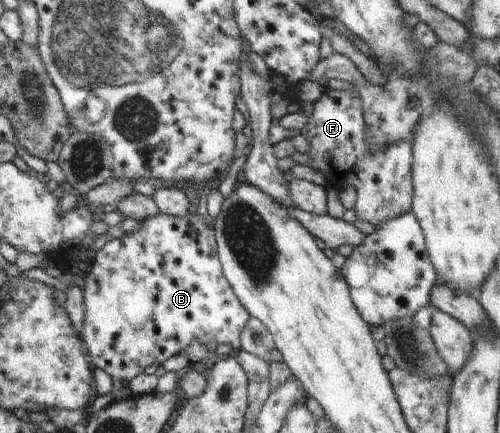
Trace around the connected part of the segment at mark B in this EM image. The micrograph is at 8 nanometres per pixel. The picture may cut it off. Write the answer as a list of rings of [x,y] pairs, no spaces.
[[[160,212],[157,216],[152,216],[150,219],[141,221],[141,223],[138,224],[138,228],[132,232],[125,233],[125,235],[120,238],[107,241],[106,244],[96,252],[95,258],[92,260],[92,266],[89,269],[88,276],[84,278],[85,286],[82,292],[85,303],[85,320],[81,332],[81,339],[86,359],[90,362],[91,367],[105,370],[112,378],[129,381],[133,377],[141,374],[147,366],[151,366],[151,364],[162,365],[163,362],[167,362],[171,356],[185,353],[185,350],[189,348],[189,344],[191,344],[193,340],[197,340],[197,342],[201,342],[201,344],[205,345],[208,342],[227,344],[227,346],[231,346],[233,353],[240,349],[240,334],[251,316],[239,302],[237,295],[233,292],[229,281],[223,274],[217,254],[214,228],[204,223],[198,214],[189,213],[184,217],[178,217]]]

